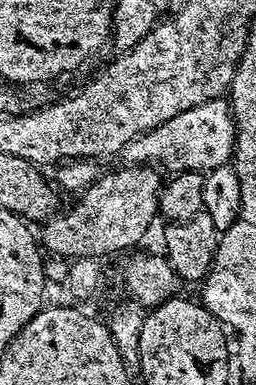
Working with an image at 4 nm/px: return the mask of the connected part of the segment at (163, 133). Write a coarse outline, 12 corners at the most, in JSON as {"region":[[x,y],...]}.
{"region":[[223,96],[138,135],[118,158],[165,175],[229,165]]}

